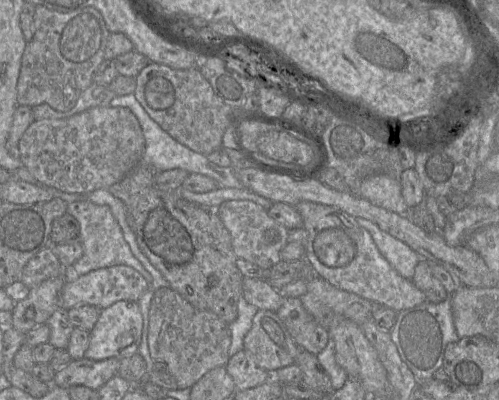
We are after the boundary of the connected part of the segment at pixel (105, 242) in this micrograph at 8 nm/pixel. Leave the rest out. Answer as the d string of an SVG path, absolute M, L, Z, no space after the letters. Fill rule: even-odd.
M80 200L68 203L67 212L79 223L78 239L83 247L83 255L74 264L64 268L63 277L66 282L73 282L82 275L100 268L127 265L137 270L145 278L149 289L151 289L152 276L132 253L129 244L124 239L121 227L108 206L96 205L87 200Z

